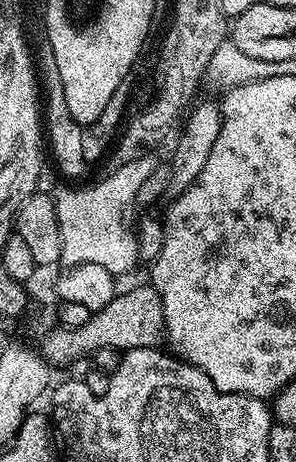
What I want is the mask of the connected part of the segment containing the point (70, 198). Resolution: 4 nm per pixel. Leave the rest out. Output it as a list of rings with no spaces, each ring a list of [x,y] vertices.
[[[144,155],[133,159],[133,163],[125,163],[125,167],[111,169],[108,177],[96,185],[87,185],[84,189],[54,190],[57,223],[61,223],[64,266],[97,263],[97,267],[105,267],[112,275],[120,275],[140,264],[136,234],[132,226],[131,229],[127,226],[127,208],[136,204],[141,183],[153,175],[156,164],[156,158]]]

